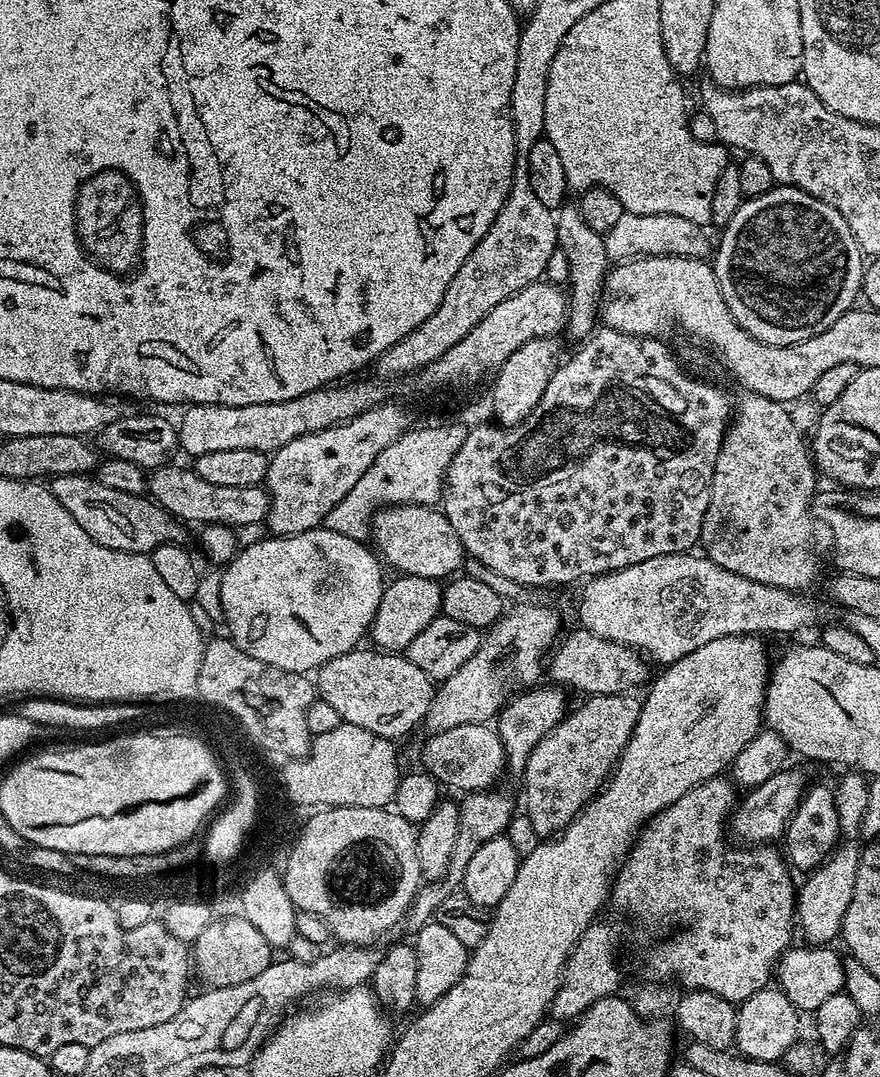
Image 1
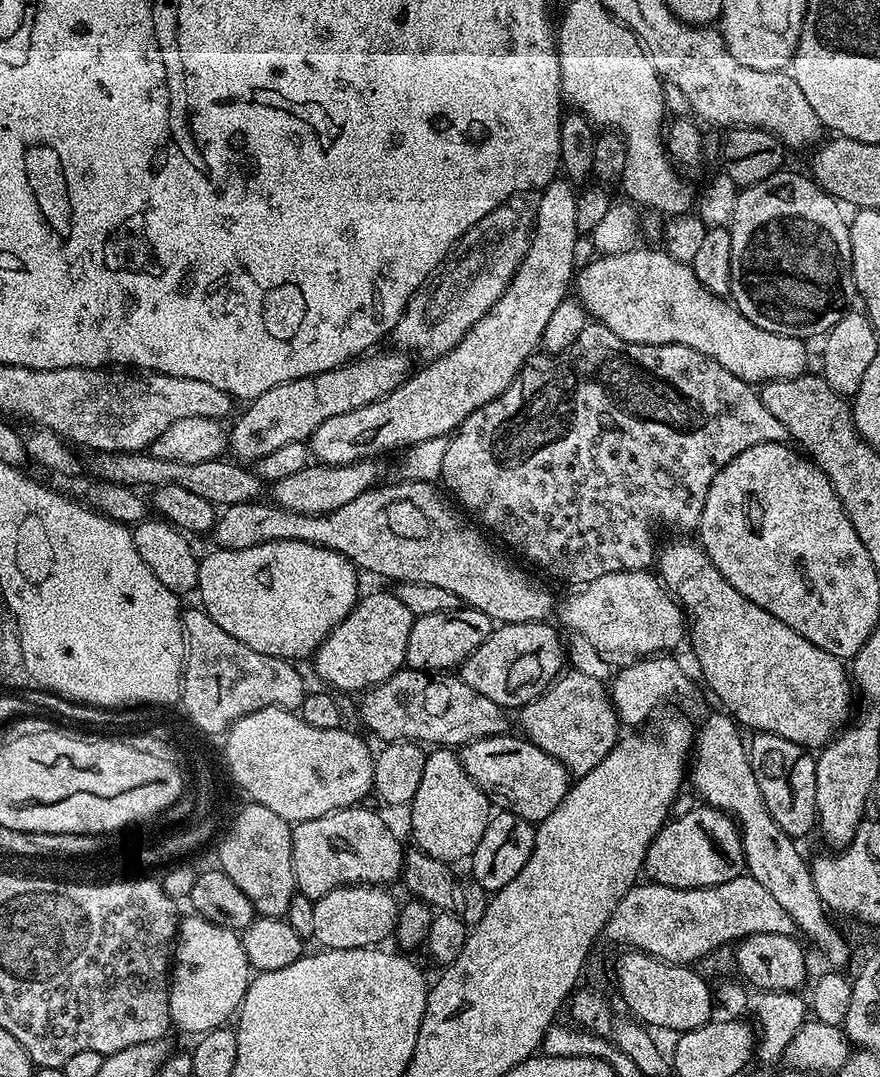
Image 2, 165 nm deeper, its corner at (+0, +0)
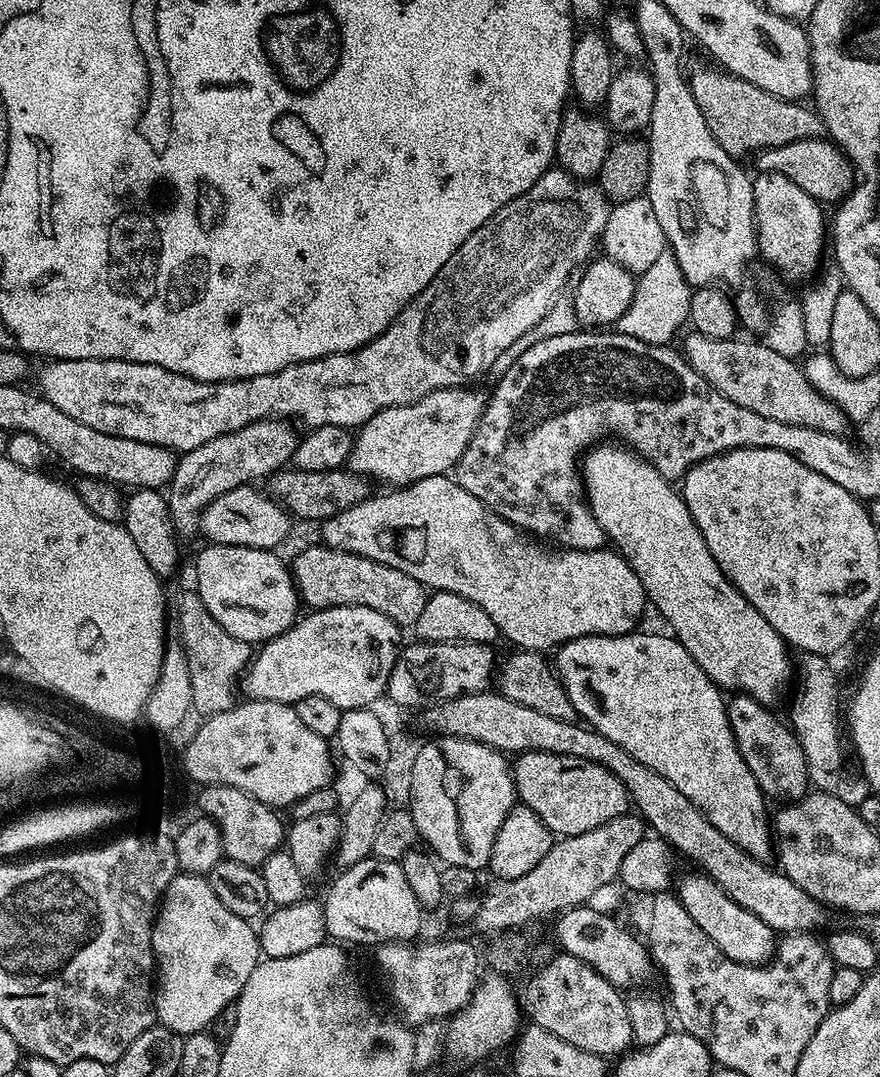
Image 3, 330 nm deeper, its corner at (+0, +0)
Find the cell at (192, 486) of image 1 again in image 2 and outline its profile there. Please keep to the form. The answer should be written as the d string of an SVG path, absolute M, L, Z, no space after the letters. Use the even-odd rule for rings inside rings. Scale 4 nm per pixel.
M375 459L359 460L353 464L321 464L309 462L302 470L289 474L281 480L271 481L271 503L294 510L298 514L321 516L327 512L338 510L338 506L346 506L346 502L354 502L358 494L371 492L377 487L376 479L380 476L380 468Z

